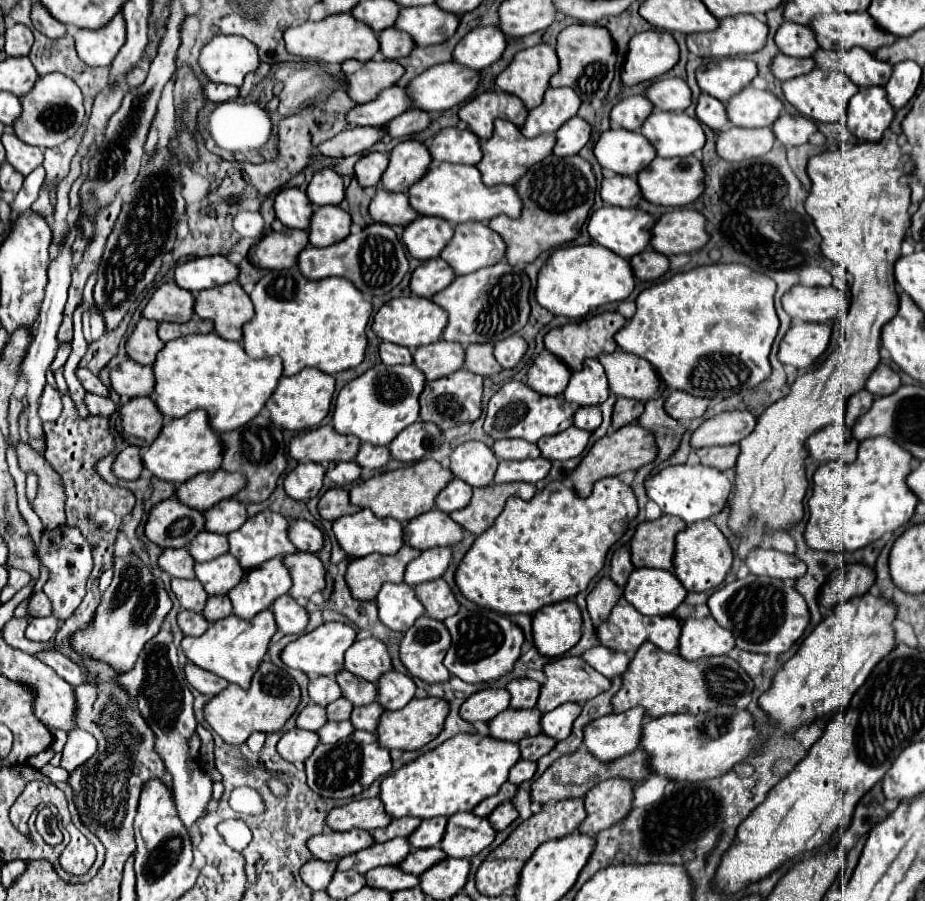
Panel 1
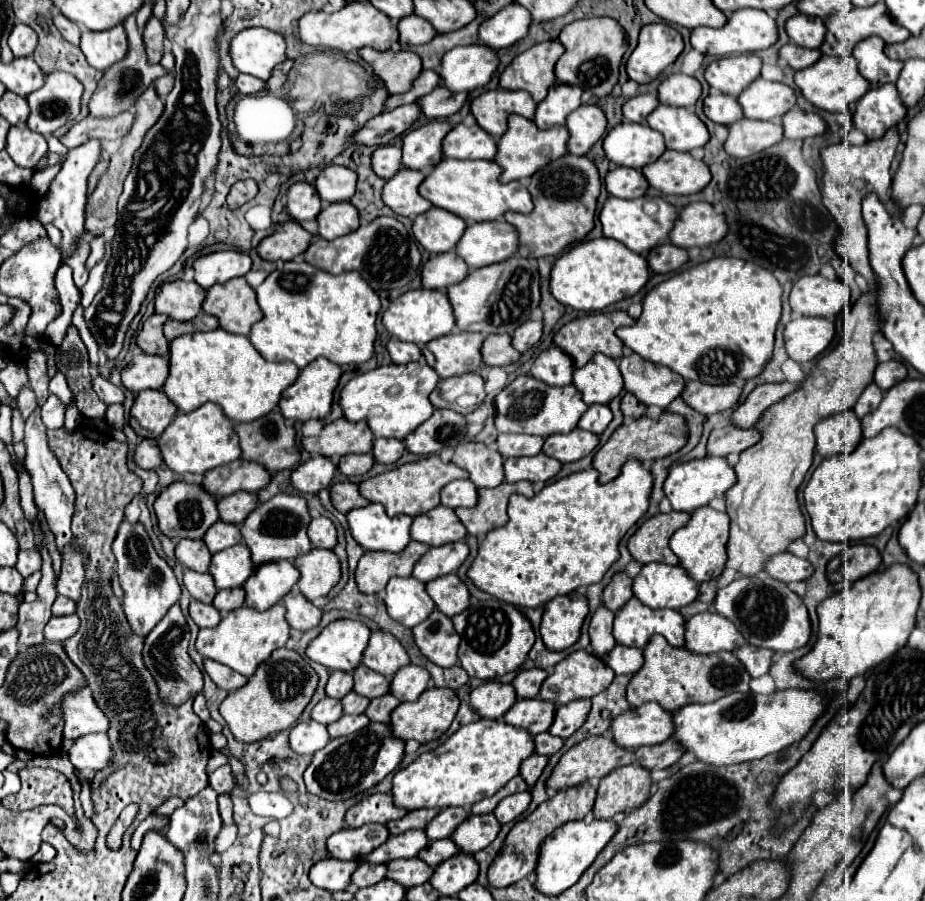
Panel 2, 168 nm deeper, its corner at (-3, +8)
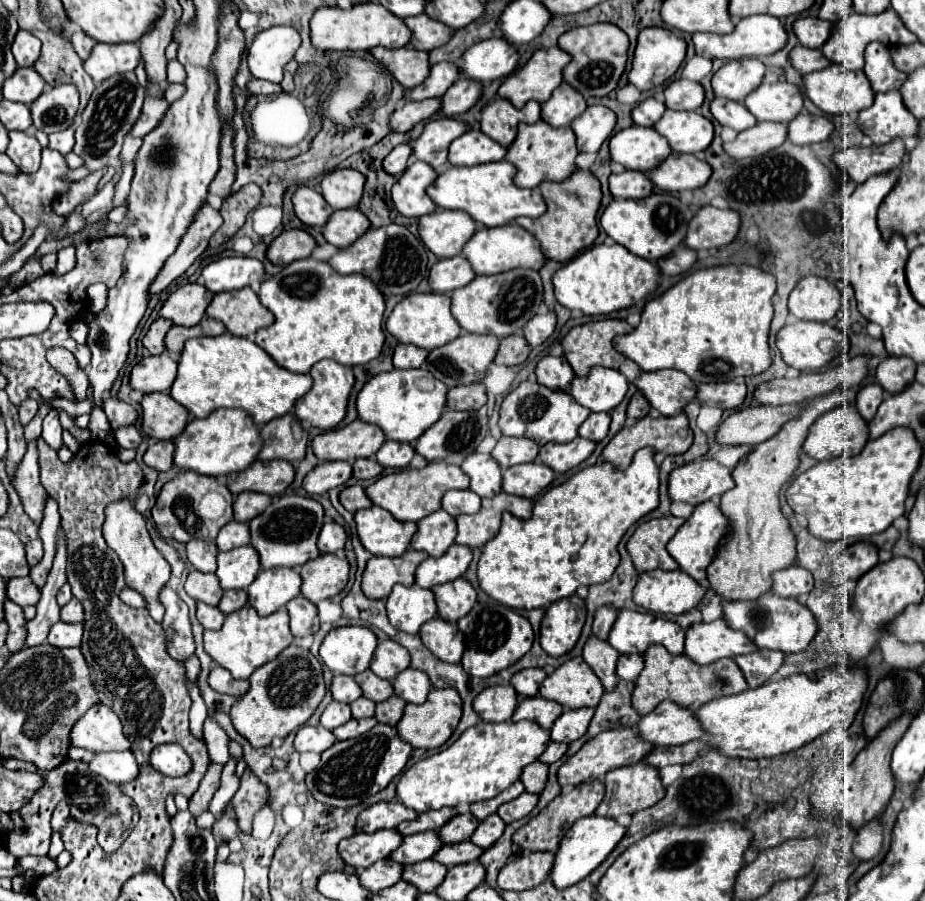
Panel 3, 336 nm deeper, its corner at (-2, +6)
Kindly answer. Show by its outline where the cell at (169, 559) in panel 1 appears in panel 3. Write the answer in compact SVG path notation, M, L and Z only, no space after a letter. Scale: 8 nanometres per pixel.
M195 540L185 544L189 564L199 572L215 572L217 570L217 546L213 540Z

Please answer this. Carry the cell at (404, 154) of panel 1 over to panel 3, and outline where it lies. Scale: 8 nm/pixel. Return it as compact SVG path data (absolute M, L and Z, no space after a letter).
M435 118L425 124L423 134L411 142L413 156L421 162L427 162L435 170L439 170L447 162L449 142L467 132L465 124L455 118Z

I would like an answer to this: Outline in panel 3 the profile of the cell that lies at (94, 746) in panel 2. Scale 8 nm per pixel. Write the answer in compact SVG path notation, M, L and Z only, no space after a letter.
M131 750L123 752L107 752L107 754L95 754L87 762L89 770L103 776L109 782L123 784L133 778L137 778L137 762Z

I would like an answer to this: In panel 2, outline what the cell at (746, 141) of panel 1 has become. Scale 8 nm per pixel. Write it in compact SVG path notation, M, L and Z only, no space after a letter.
M738 120L728 126L730 134L724 142L724 148L734 158L746 158L750 154L758 154L784 138L782 124L762 122L762 120Z

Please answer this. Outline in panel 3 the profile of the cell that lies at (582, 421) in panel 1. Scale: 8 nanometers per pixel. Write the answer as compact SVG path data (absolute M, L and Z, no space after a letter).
M591 414L581 426L579 426L579 436L599 442L607 436L609 432L609 424L611 424L611 416L609 414Z

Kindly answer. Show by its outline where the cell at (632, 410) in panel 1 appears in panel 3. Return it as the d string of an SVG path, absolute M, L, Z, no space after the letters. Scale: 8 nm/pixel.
M635 392L629 400L629 406L627 406L627 418L631 420L639 420L643 416L647 416L651 412L651 406L649 402L645 400L645 396L641 392Z

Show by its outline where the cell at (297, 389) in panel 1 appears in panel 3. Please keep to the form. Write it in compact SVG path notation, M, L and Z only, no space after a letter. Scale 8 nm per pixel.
M319 360L313 368L311 368L311 378L313 378L313 386L311 390L307 392L305 398L301 398L299 402L295 402L295 408L293 408L293 414L301 420L301 422L309 422L311 426L315 428L321 428L321 430L331 430L335 428L343 416L345 416L345 410L347 410L347 398L349 398L349 392L353 388L353 370L349 366L343 366L343 364L337 364L335 360Z

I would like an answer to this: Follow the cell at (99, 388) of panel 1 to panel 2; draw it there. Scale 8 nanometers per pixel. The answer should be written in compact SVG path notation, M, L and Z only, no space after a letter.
M96 376L92 384L94 384L94 390L96 390L98 398L104 404L122 404L124 402L124 392L118 386L110 384L104 376Z

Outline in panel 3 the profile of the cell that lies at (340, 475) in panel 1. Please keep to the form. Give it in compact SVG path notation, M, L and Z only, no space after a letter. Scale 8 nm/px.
M359 458L353 464L355 478L375 478L383 472L383 466L375 458Z

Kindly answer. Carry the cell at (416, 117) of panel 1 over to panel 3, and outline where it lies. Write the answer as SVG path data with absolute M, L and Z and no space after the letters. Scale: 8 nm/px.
M459 78L443 96L441 96L441 112L445 116L457 116L467 112L481 96L481 84L475 80Z

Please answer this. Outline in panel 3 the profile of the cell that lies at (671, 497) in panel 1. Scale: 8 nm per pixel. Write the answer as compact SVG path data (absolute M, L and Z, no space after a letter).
M695 460L683 464L669 474L669 500L699 506L713 496L725 494L733 488L733 476L727 466L715 460Z

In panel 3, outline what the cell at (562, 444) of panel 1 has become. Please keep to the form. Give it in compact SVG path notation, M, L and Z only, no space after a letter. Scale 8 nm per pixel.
M577 436L573 442L565 442L565 444L547 442L539 450L539 460L551 466L555 472L567 472L579 466L583 460L587 460L593 454L593 450L595 450L595 442Z

